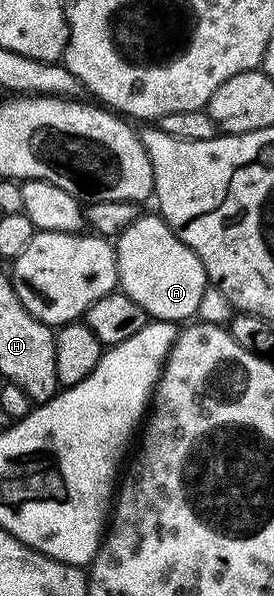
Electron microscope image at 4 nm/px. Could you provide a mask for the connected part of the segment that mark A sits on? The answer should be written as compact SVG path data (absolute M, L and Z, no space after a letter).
M142 214L117 237L115 254L119 289L149 317L175 324L189 321L200 308L209 278L203 262L174 233L161 215Z

